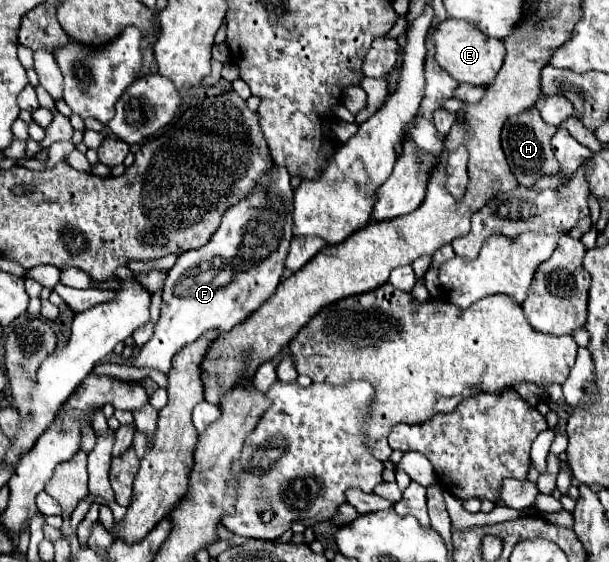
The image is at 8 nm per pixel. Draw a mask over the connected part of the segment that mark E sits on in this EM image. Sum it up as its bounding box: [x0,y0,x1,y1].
[434,19,504,85]

